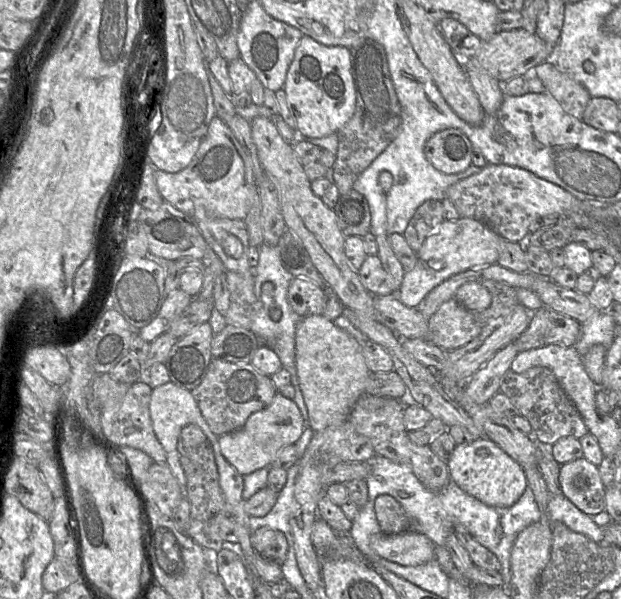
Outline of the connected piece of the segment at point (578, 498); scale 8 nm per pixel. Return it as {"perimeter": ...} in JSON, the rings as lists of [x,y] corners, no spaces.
{"perimeter":[[[585,458],[560,465],[559,484],[564,496],[589,516],[605,511],[605,490],[598,466]]]}

